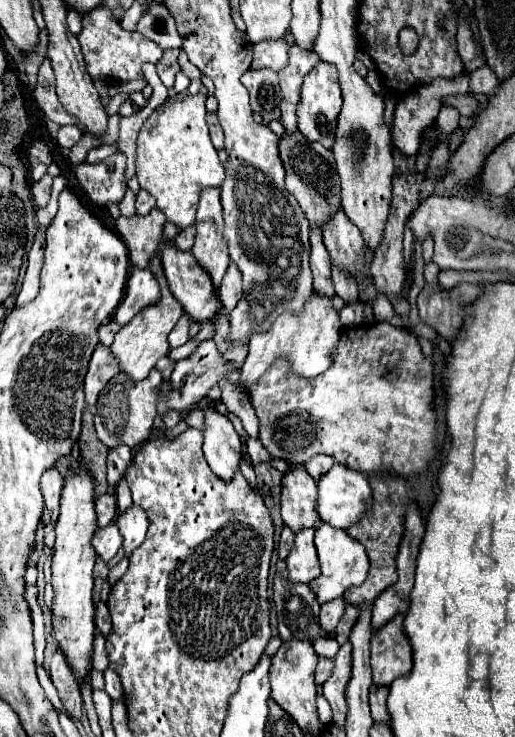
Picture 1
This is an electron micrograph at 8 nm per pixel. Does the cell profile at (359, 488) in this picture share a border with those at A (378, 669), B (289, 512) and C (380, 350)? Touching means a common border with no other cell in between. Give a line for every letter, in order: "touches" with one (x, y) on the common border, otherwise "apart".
A: apart
B: touches (317, 503)
C: touches (351, 468)

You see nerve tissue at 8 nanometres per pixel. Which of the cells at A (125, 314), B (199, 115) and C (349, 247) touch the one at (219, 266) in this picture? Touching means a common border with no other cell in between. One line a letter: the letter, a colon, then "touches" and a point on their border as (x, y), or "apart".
A: apart
B: touches (199, 199)
C: apart

